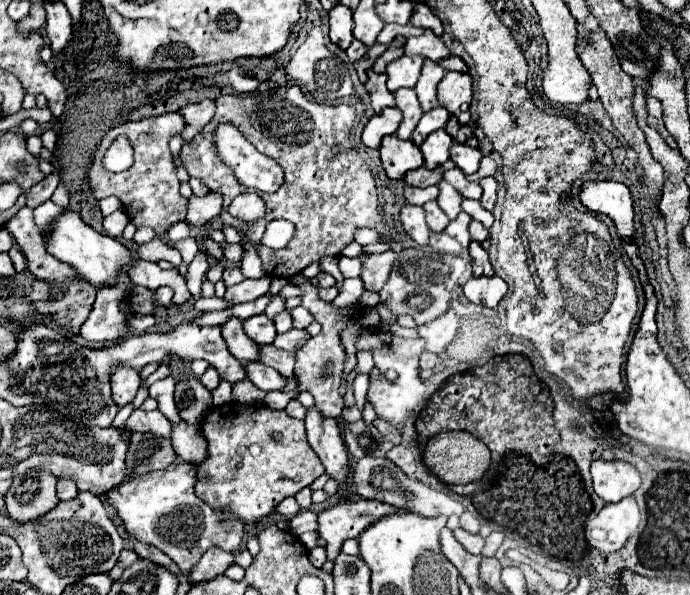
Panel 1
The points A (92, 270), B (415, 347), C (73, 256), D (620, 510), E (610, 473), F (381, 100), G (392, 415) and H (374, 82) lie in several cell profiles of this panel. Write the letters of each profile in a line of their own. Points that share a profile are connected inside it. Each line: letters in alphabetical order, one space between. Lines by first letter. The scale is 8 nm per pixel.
A C
B G
D
E
F H

